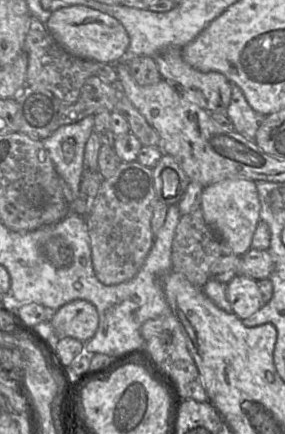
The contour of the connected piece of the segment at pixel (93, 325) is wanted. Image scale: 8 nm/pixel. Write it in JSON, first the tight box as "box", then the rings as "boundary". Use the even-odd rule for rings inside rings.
{"box":[50,300,99,342],"boundary":[[[74,300],[58,308],[50,324],[59,339],[71,337],[87,342],[97,331],[99,314],[91,302]]]}

